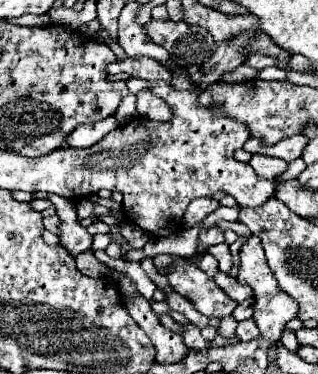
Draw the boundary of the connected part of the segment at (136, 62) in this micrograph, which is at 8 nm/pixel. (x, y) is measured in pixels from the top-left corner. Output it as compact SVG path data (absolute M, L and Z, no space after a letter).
M127 57L127 59L117 59L109 65L105 65L105 71L109 75L117 75L117 73L127 73L131 77L139 77L139 79L147 79L147 81L171 81L171 73L169 69L165 69L163 65L159 65L155 59L149 57Z

